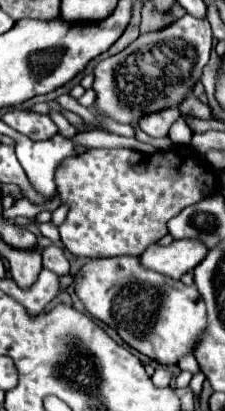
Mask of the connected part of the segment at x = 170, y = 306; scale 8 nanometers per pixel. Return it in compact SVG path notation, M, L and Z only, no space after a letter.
M139 258L89 260L81 268L81 274L83 278L75 280L75 292L87 312L107 326L113 326L131 348L157 364L177 366L183 356L195 350L195 344L207 332L207 314L199 290L143 268Z

